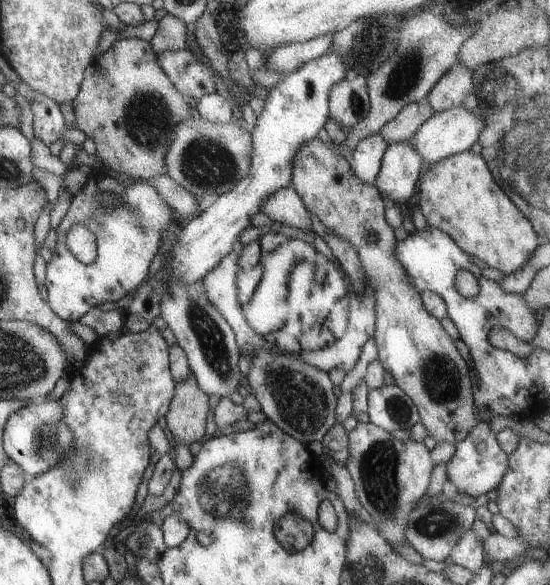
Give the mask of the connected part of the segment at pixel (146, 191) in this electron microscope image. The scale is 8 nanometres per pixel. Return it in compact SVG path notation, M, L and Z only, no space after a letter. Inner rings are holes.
M94 172L71 198L70 208L57 228L57 244L47 264L44 284L51 307L63 320L76 322L100 303L120 301L150 273L150 261L157 256L162 231L174 215L150 183L139 180L132 187L126 185L127 182L118 182L108 173ZM98 192L112 192L121 204L115 208L102 206L95 198ZM78 222L97 237L97 258L91 264L78 261L66 245L67 233Z

